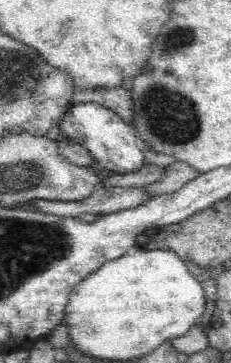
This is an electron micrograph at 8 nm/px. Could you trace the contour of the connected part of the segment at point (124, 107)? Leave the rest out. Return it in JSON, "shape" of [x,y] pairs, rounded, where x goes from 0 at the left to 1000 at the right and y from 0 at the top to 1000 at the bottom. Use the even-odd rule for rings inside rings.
{"shape":[[[329,237],[316,253],[307,289],[338,284],[424,284],[528,322],[537,336],[576,336],[576,281],[563,281],[554,240],[433,240],[424,245],[372,245]]]}

